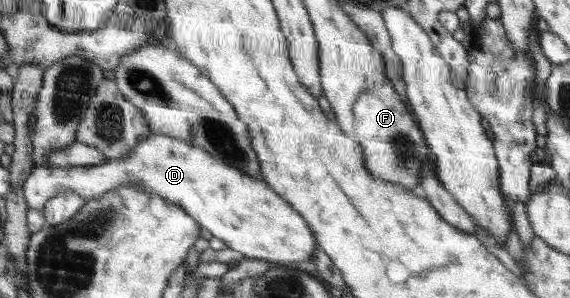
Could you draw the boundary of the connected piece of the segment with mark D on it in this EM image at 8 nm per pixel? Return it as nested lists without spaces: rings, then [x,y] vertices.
[[[152,134],[148,139],[141,139],[126,157],[108,158],[100,165],[36,166],[25,179],[23,194],[30,209],[42,211],[49,199],[63,191],[75,191],[82,199],[88,200],[127,183],[139,185],[181,207],[201,227],[245,258],[283,266],[304,261],[312,263],[315,249],[319,249],[305,219],[264,180],[246,175],[183,139],[164,134]]]

